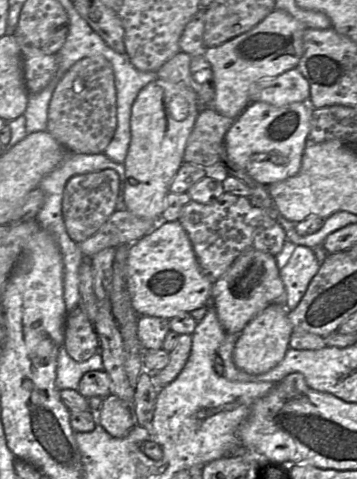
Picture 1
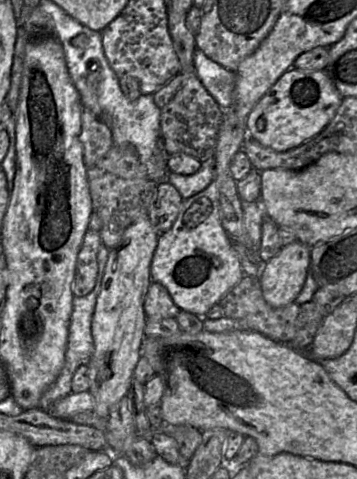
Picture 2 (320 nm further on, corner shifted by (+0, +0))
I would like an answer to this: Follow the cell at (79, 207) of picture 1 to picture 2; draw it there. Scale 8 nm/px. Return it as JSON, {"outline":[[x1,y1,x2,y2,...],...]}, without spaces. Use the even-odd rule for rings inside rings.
{"outline":[[85,107,81,118,81,142,87,169,93,167,113,145,109,126]]}

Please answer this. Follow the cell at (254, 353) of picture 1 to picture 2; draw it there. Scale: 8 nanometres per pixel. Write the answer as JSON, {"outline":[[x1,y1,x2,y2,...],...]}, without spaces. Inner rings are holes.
{"outline":[[296,240,281,248,260,275,262,294,271,307,295,302,311,265,311,247]]}

